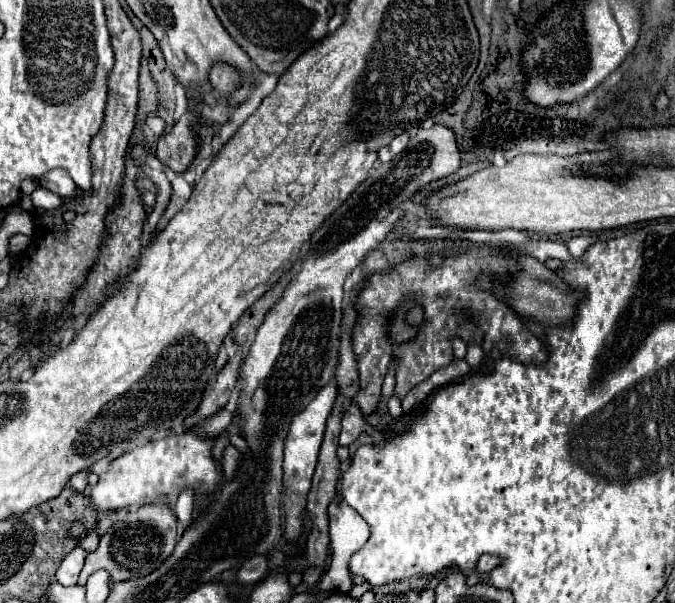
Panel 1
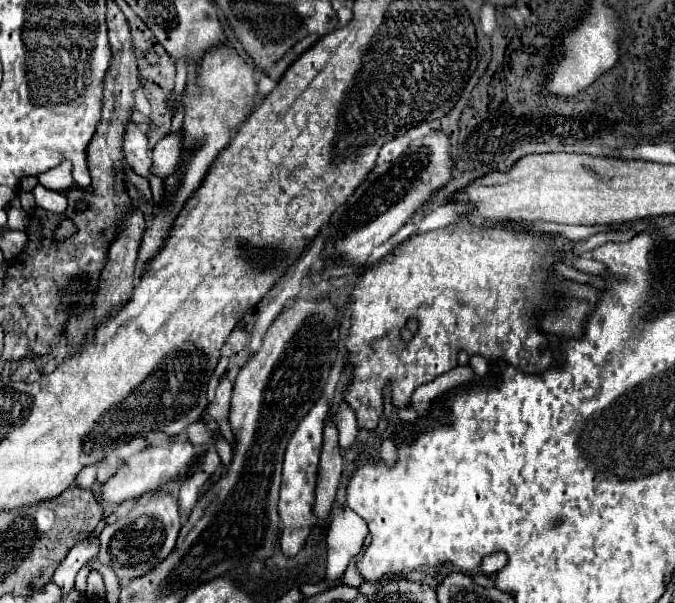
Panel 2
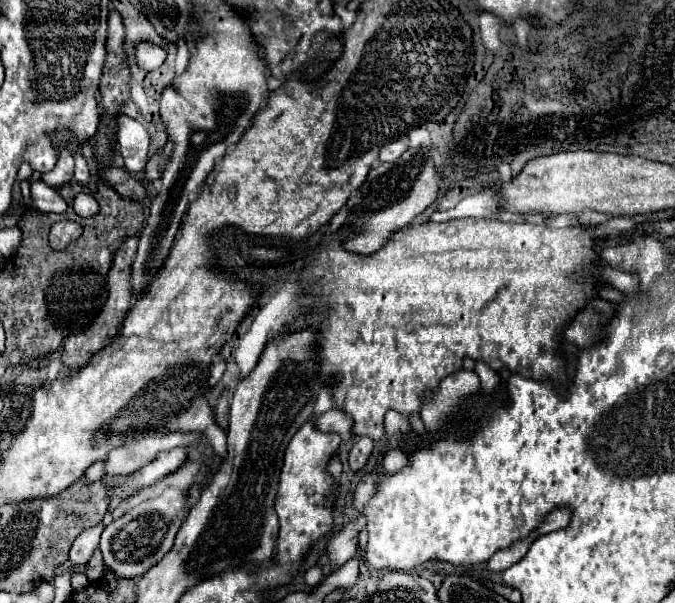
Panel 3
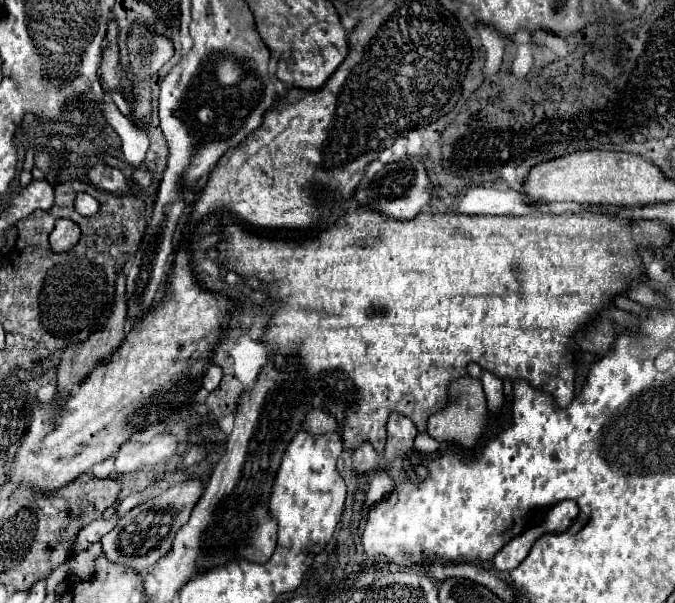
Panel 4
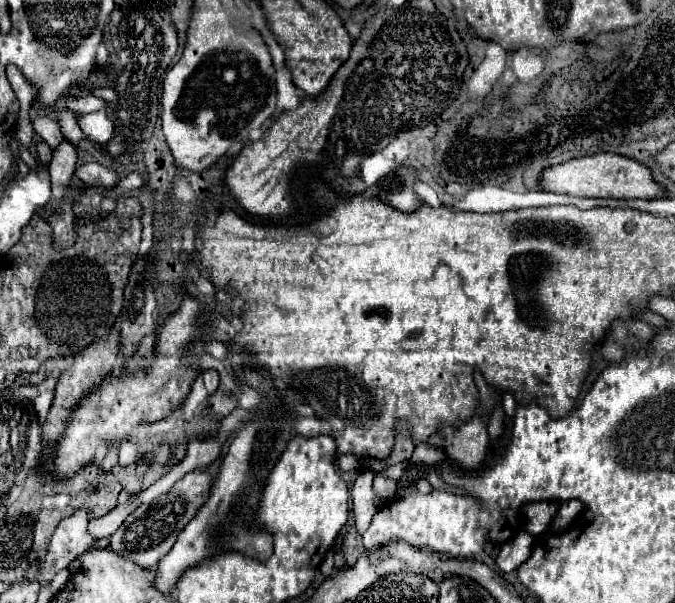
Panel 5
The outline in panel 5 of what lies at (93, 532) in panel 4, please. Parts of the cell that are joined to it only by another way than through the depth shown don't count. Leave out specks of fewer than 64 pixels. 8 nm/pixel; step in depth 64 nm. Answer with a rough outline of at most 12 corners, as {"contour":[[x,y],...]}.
{"contour":[[118,504],[88,524],[92,538],[112,536],[138,504]]}

